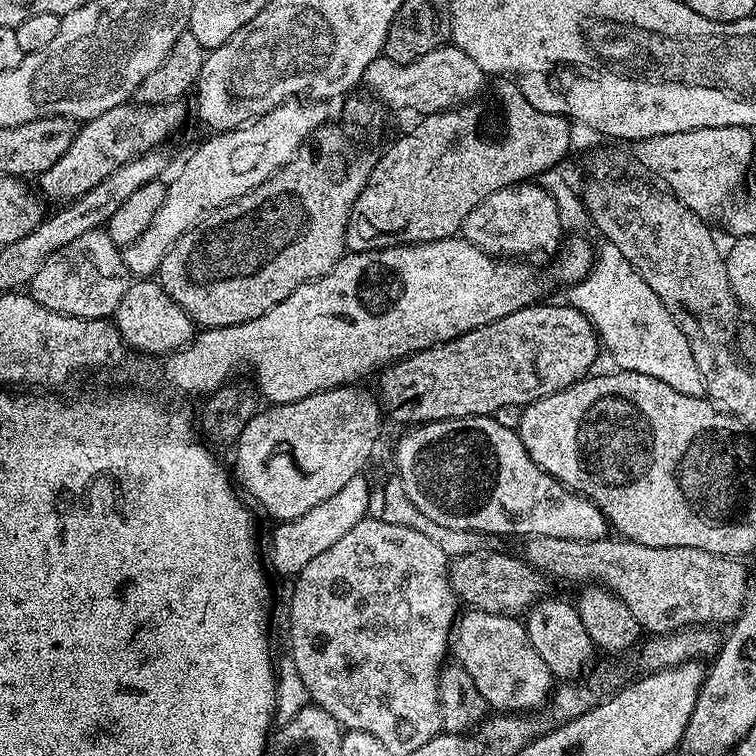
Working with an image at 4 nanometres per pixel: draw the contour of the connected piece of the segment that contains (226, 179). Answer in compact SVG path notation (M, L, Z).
M293 98L279 104L274 110L262 114L243 128L231 128L228 132L211 135L210 140L198 145L189 154L188 161L177 170L176 177L172 181L167 181L162 206L154 214L153 221L134 243L123 249L124 261L129 273L136 278L155 277L160 271L162 258L170 250L170 246L174 246L174 242L182 238L182 234L189 232L194 225L199 224L204 217L218 210L222 205L242 198L242 194L246 194L254 186L262 186L266 178L270 178L279 168L286 166L286 162L290 162L294 154L298 154L298 150L308 143L312 135L323 124L329 123L328 108L329 105L324 102L305 102L303 99Z

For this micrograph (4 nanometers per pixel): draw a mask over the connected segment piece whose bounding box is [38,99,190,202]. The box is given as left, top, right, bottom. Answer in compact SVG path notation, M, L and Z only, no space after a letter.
M183 99L171 100L165 104L126 103L98 114L98 118L85 120L76 129L76 137L70 142L70 150L50 166L50 170L41 172L38 177L38 192L45 201L71 202L82 194L94 190L102 178L106 178L118 166L138 158L142 154L161 147L163 140L168 140L190 116L190 108Z

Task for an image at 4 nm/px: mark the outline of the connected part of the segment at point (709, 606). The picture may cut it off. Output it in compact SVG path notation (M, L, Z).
M530 536L523 541L522 558L531 568L560 580L599 582L630 606L630 614L648 634L676 632L680 628L731 625L748 597L748 572L739 559L710 554L690 546L642 546L623 538L559 540Z

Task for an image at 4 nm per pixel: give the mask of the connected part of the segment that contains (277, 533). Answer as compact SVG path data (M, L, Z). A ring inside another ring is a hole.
M361 474L350 478L350 482L346 482L346 486L338 490L338 494L330 494L326 502L318 502L318 506L306 510L306 514L298 518L277 523L268 544L266 540L267 567L280 576L295 577L304 569L306 562L330 550L334 542L341 540L353 526L358 526L358 522L362 522L369 515L366 477L367 475Z

